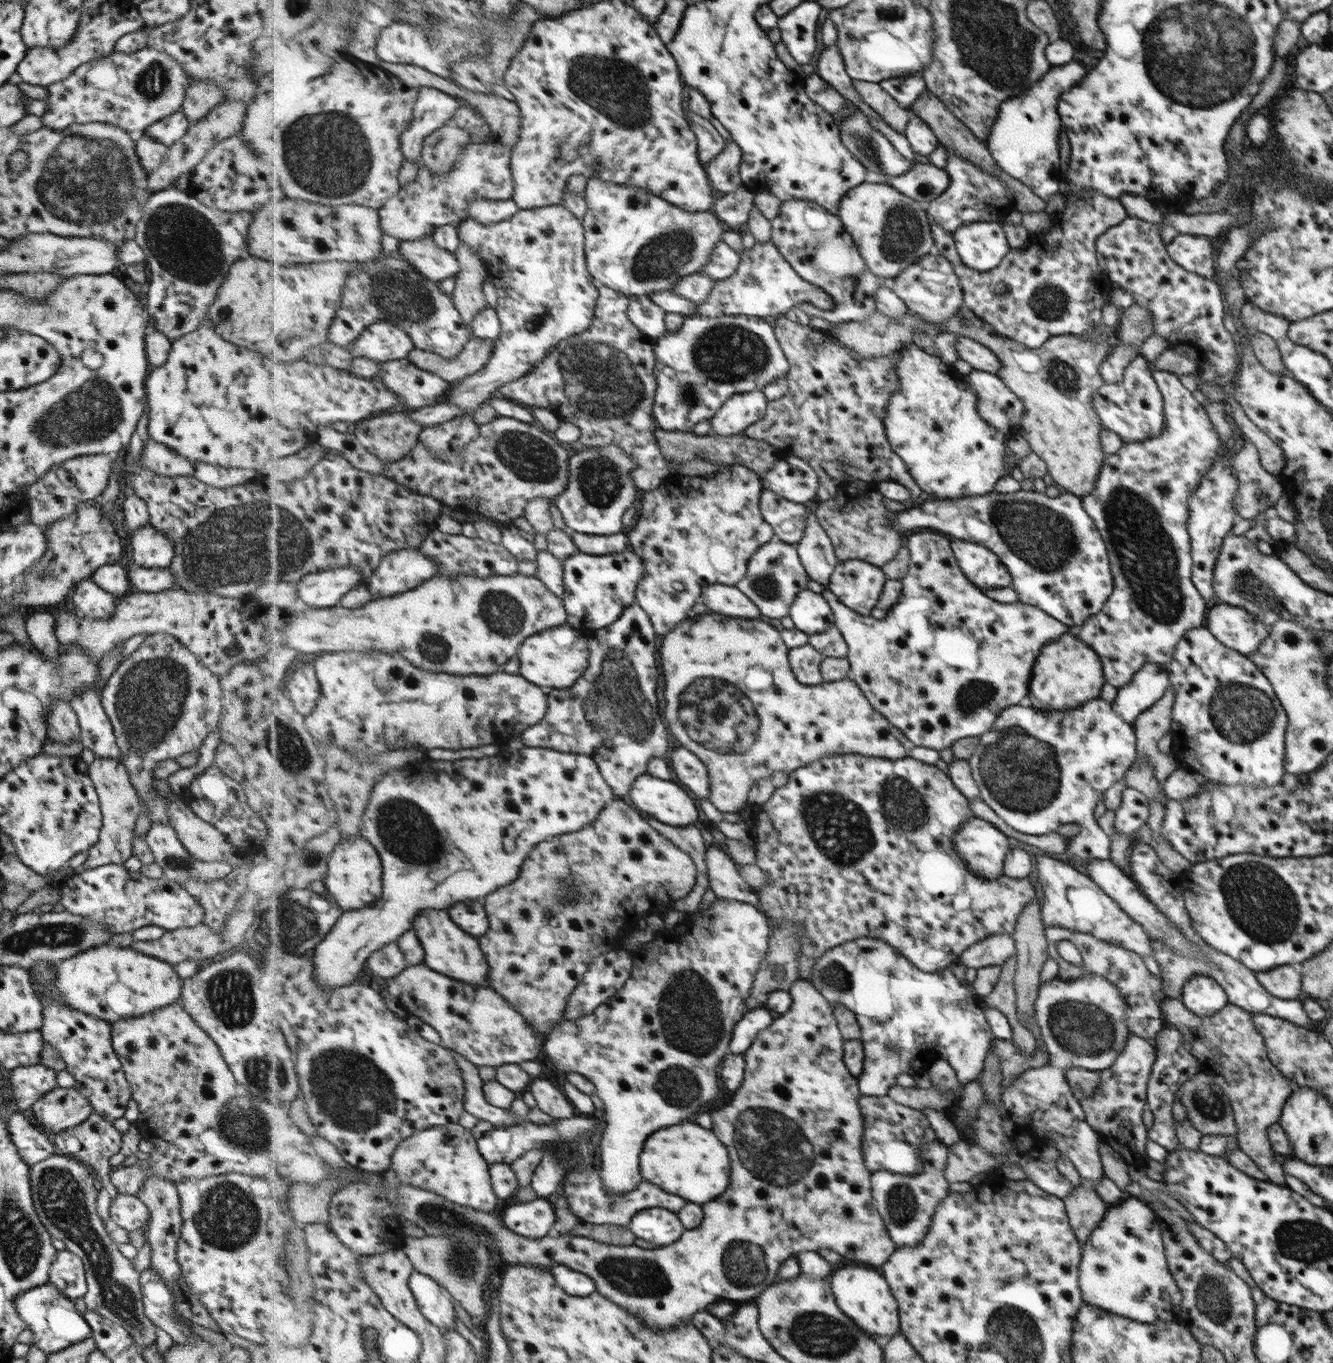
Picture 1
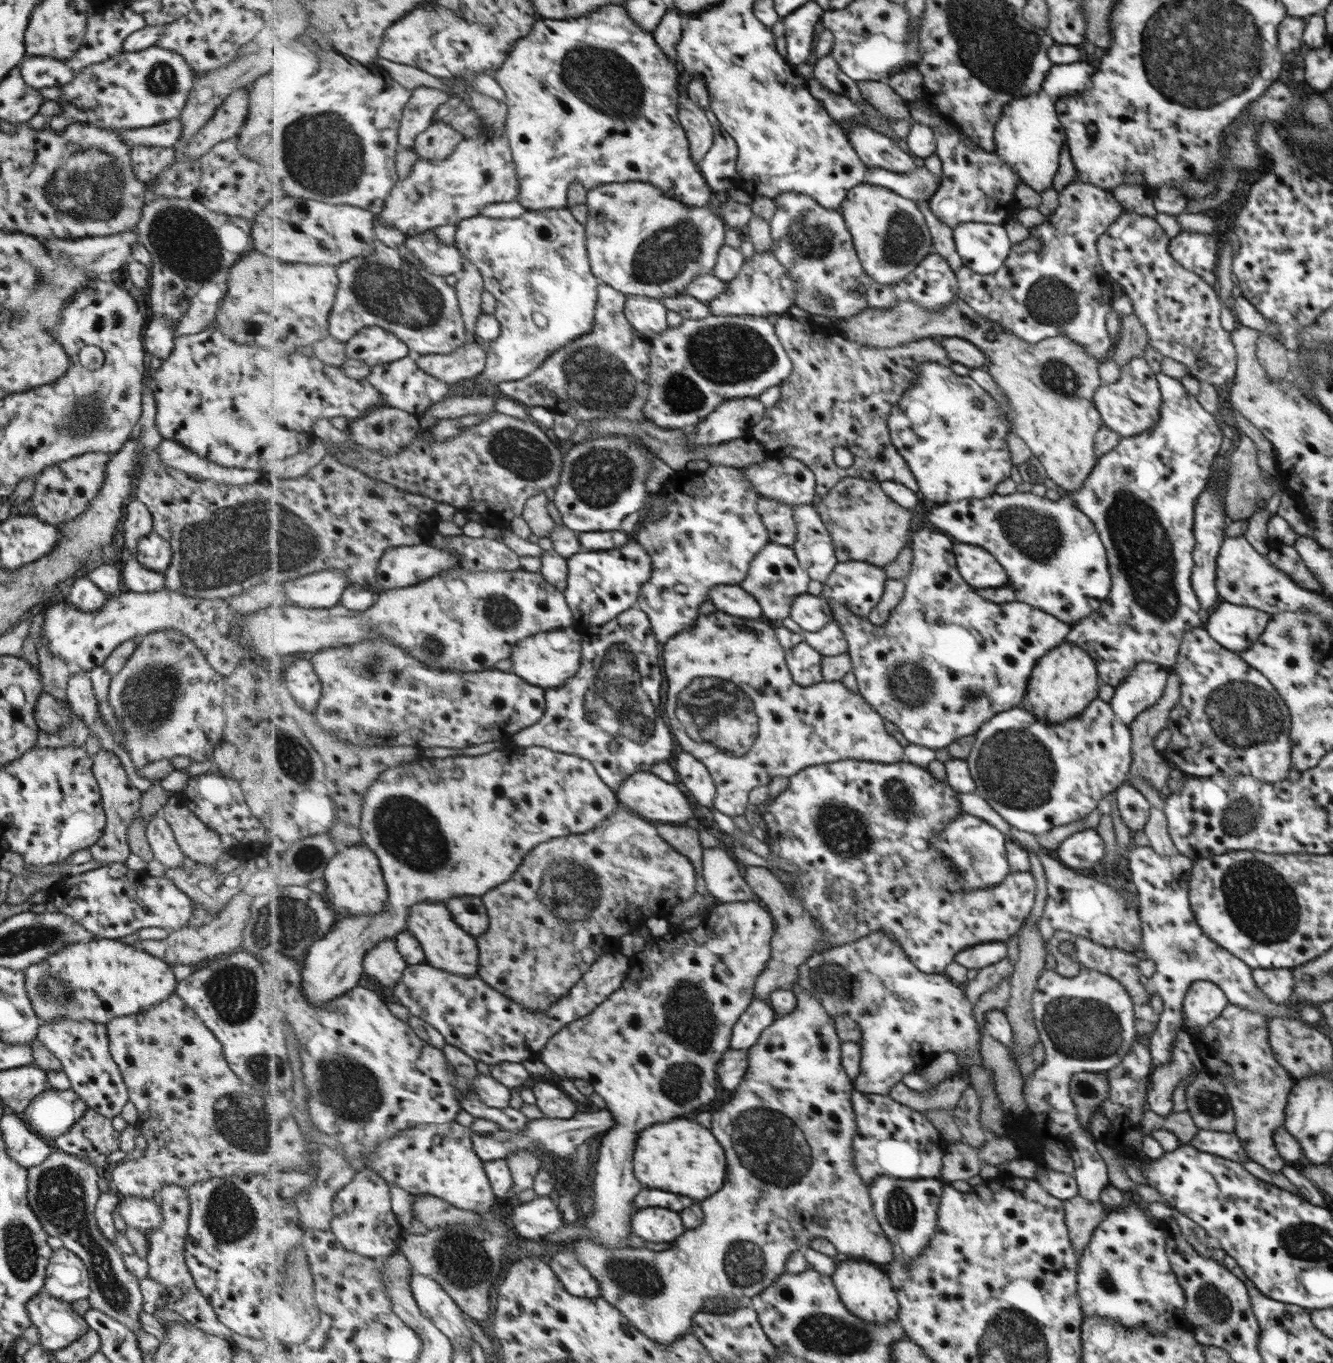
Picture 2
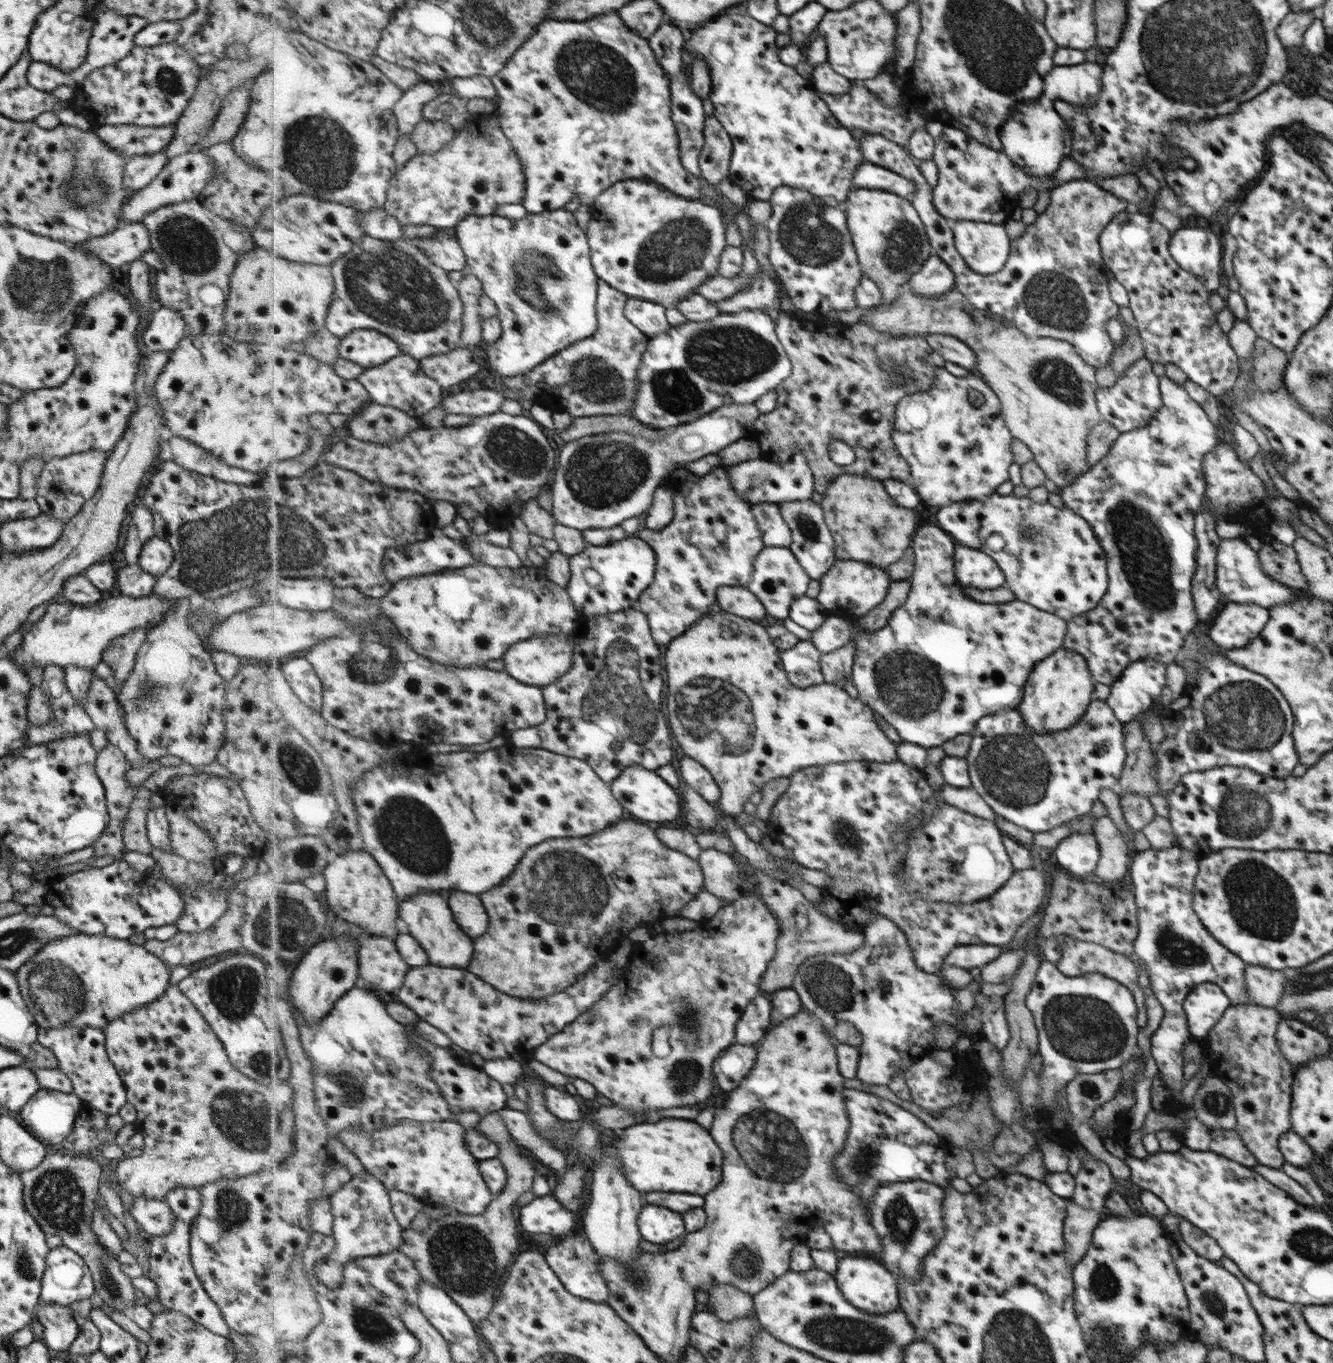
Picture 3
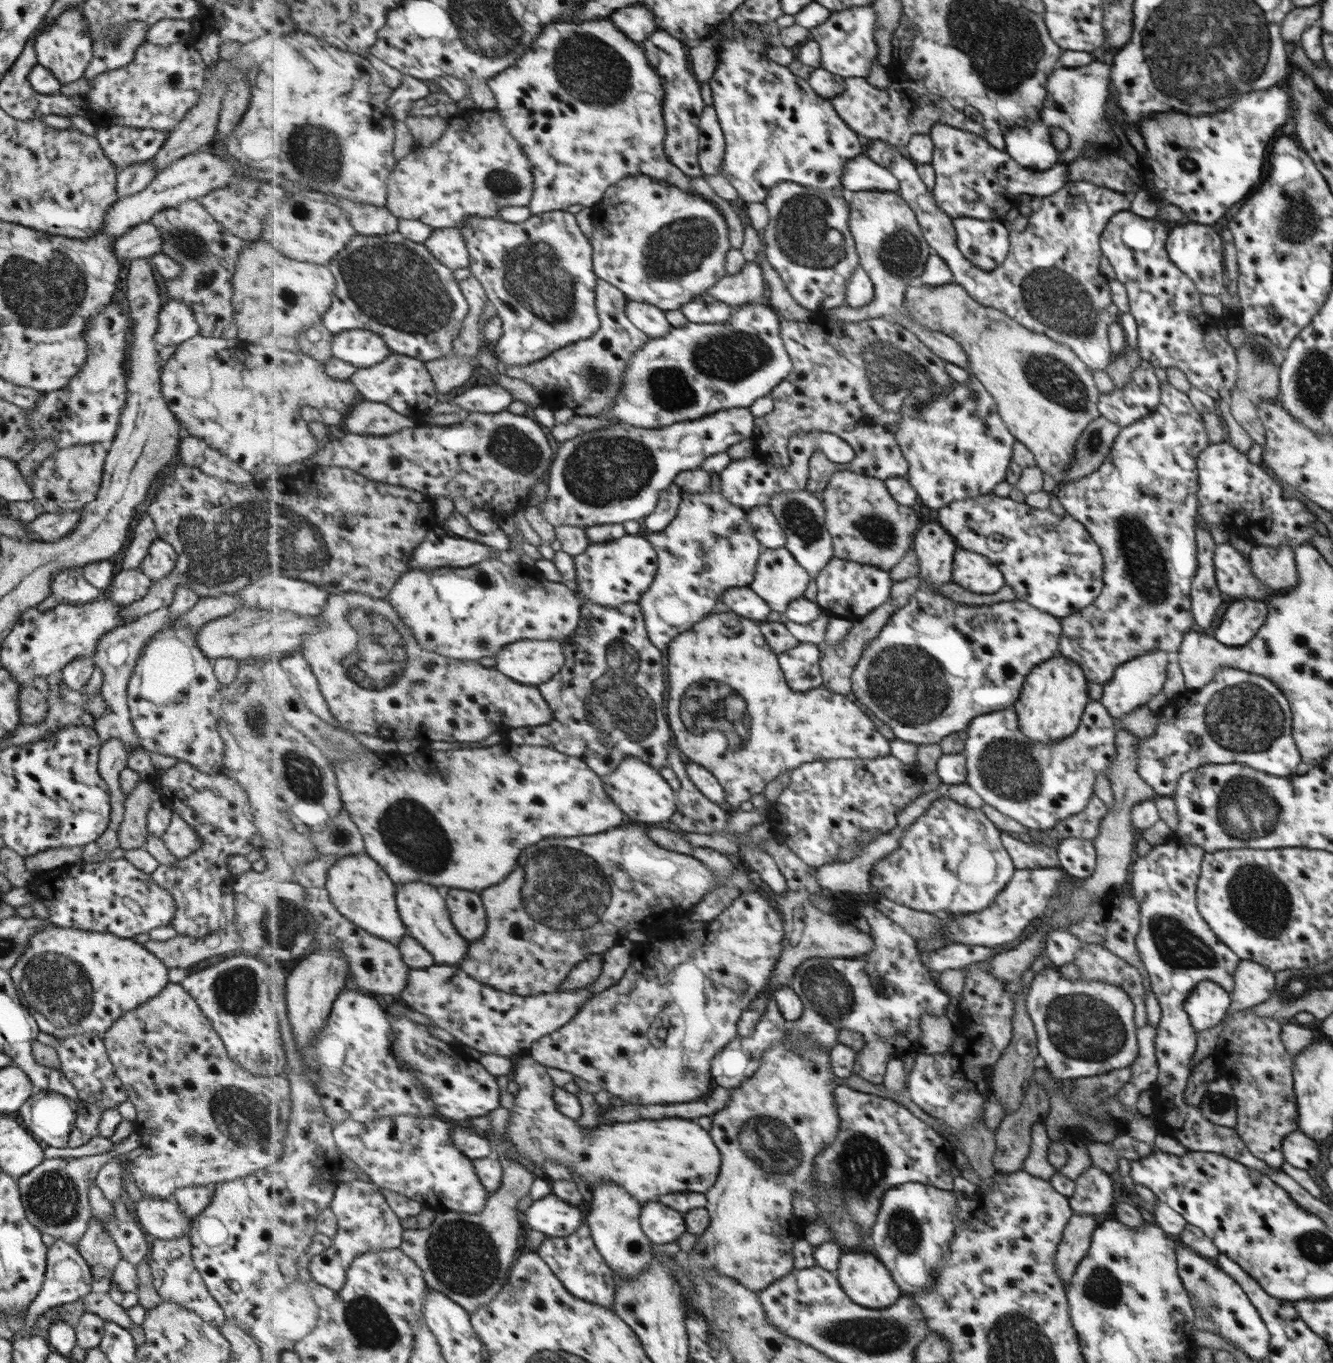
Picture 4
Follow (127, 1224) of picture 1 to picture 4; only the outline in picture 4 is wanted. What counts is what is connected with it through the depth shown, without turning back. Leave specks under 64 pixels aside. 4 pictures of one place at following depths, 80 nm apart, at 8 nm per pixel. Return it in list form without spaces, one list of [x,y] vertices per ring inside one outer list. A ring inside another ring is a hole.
[[[145,1196],[134,1207],[135,1221],[145,1235],[159,1240],[187,1237],[191,1218],[186,1218],[171,1198]]]

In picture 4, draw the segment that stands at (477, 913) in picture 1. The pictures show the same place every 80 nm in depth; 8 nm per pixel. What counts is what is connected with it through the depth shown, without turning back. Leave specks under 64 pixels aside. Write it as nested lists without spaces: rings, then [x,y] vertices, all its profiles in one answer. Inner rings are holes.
[[[459,888],[443,890],[452,913],[453,924],[469,942],[475,943],[483,939],[488,930],[488,913],[484,907],[484,899],[479,891]]]

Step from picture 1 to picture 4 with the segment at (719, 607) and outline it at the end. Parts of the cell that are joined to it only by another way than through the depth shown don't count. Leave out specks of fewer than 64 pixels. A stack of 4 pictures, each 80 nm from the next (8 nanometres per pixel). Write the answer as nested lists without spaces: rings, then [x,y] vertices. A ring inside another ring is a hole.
[[[737,587],[725,592],[722,602],[733,612],[751,620],[770,619],[774,610],[767,600],[756,590],[747,587]]]

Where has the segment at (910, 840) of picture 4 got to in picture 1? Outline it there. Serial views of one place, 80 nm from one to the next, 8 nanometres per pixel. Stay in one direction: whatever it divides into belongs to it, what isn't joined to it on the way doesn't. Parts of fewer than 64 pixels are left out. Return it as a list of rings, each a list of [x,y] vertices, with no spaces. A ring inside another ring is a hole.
[[[970,816],[953,834],[954,844],[951,849],[962,856],[964,863],[978,877],[992,879],[1003,875],[1003,862],[1007,858],[1007,838],[996,825]]]

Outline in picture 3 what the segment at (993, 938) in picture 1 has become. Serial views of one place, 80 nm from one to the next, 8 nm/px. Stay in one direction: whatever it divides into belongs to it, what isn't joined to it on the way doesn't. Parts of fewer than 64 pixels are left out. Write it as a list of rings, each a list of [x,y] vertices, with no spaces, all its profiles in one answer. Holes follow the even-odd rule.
[[[993,945],[957,946],[946,956],[944,962],[942,962],[942,966],[956,966],[969,970],[995,960],[995,957],[1001,954],[1002,951],[1001,946]]]

